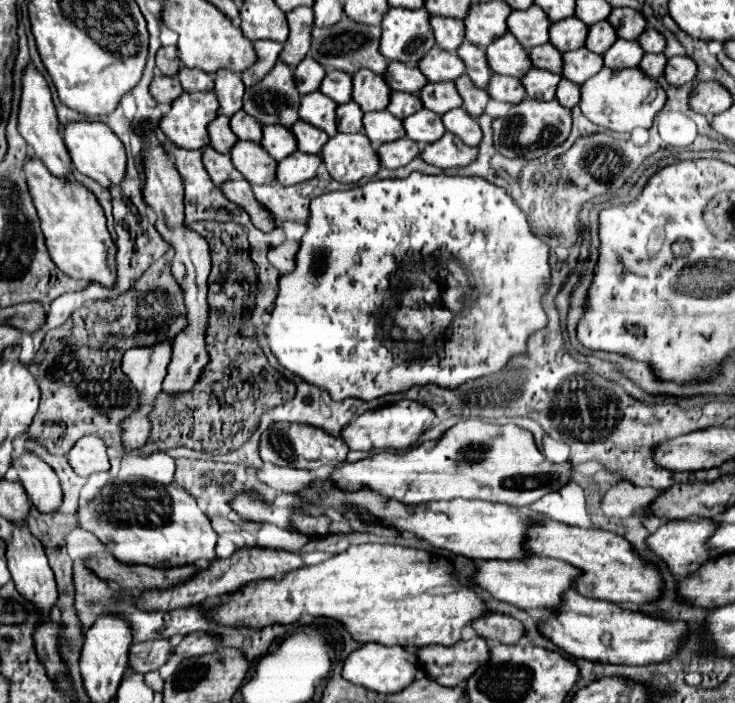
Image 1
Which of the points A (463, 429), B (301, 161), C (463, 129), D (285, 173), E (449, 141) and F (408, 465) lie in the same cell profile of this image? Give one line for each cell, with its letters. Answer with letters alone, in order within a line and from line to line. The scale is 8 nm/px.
A F
B D
C
E

